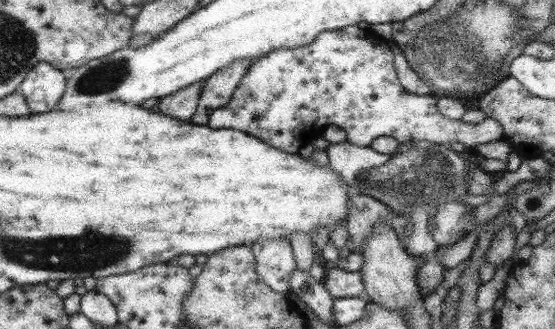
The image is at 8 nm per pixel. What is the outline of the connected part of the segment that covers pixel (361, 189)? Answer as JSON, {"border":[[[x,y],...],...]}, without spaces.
{"border":[[[347,141],[330,144],[327,151],[328,166],[340,174],[341,179],[348,184],[350,192],[377,197],[385,202],[388,208],[402,214],[403,222],[397,228],[403,229],[407,223],[412,224],[410,233],[402,244],[408,254],[422,260],[419,268],[419,291],[420,298],[424,301],[425,297],[443,282],[443,272],[446,268],[438,257],[438,250],[459,242],[462,232],[467,230],[468,234],[468,231],[472,231],[476,225],[476,219],[473,218],[474,207],[466,206],[462,198],[468,195],[470,167],[475,167],[477,163],[459,156],[459,153],[454,151],[449,143],[438,145],[437,142],[429,141],[400,143],[395,152],[391,154],[381,154],[372,147],[361,147]]]}

